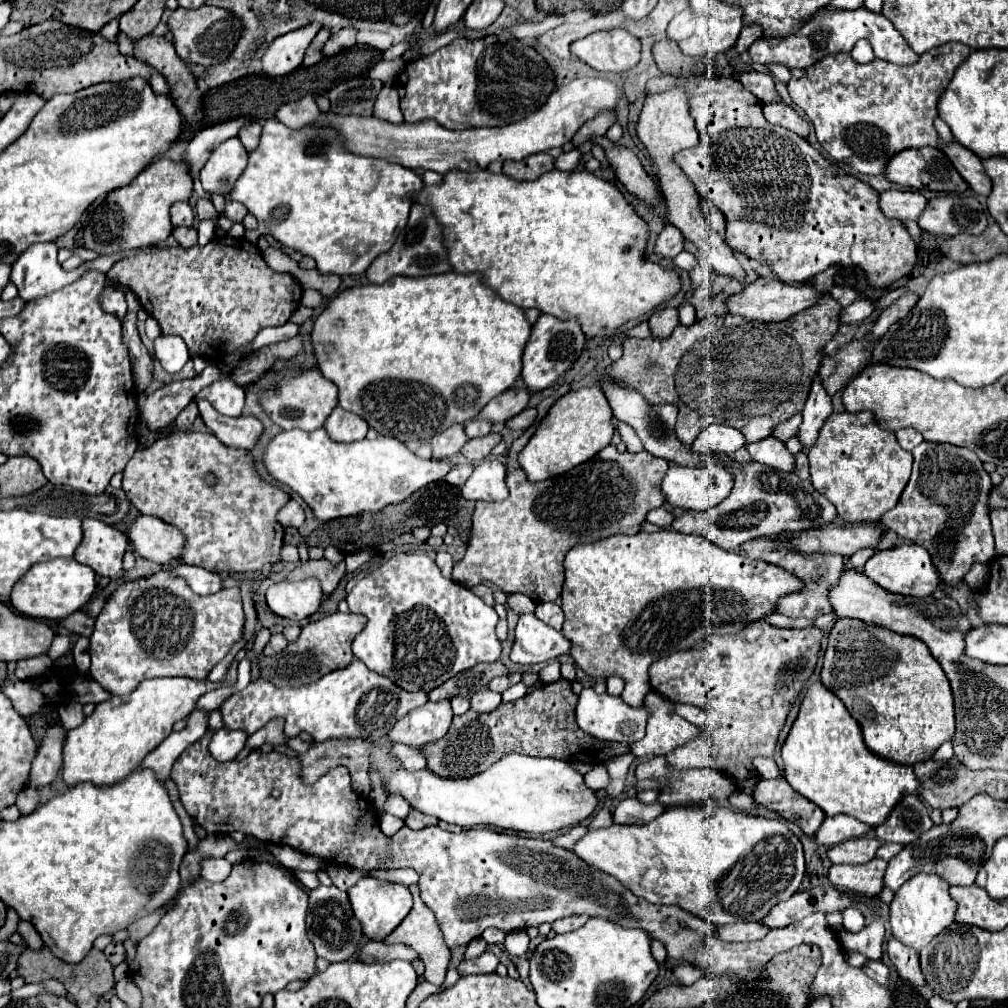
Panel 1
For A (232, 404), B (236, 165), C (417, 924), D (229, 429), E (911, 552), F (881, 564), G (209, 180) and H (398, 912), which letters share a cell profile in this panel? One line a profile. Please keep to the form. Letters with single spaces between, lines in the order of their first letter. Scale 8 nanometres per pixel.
A
B G
C
D
E F
H

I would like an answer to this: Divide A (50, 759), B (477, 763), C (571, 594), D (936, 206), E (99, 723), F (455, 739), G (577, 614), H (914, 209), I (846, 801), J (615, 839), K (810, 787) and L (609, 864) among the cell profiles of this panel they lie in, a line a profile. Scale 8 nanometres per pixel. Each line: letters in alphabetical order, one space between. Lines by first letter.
A
B F
C G
D
E
H
I K
J L

